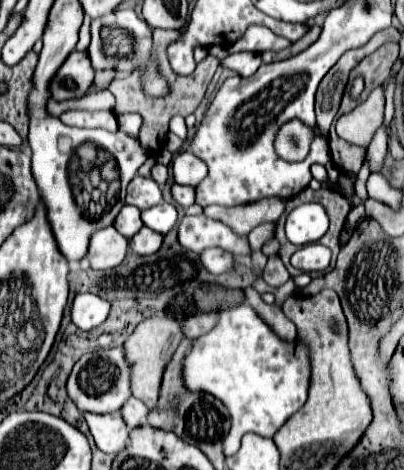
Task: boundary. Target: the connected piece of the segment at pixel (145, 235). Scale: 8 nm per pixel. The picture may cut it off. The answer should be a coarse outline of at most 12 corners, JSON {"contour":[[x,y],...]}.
{"contour":[[143,227],[129,239],[131,251],[153,255],[163,245],[163,235]]}

